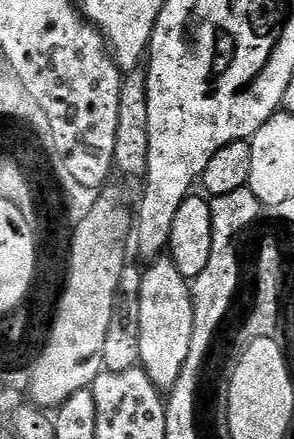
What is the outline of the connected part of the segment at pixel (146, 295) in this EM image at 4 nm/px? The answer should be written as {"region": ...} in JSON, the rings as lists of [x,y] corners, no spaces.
{"region":[[[158,259],[147,265],[140,283],[140,365],[154,385],[168,391],[180,379],[188,347],[192,347],[191,282],[172,259]]]}

